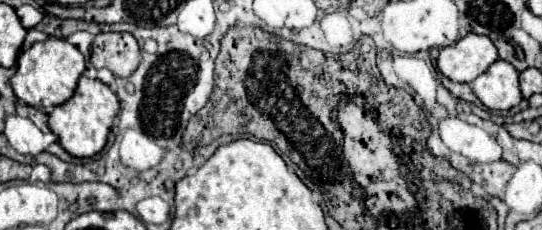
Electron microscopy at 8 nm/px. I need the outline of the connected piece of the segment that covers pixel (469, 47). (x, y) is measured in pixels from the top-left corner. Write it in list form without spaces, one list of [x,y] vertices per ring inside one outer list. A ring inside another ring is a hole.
[[[468,34],[454,46],[442,48],[436,66],[452,82],[472,82],[496,60],[498,50],[488,36]]]

